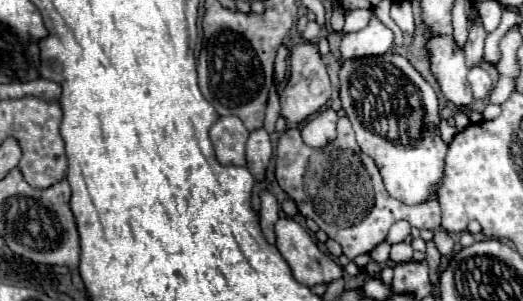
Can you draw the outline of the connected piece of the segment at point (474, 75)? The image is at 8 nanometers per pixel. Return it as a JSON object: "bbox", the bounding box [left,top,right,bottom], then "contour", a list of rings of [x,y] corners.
{"bbox":[467,66,493,100],"contour":[[[475,66],[469,70],[467,76],[471,88],[473,88],[473,96],[475,100],[485,100],[493,88],[493,78],[487,74],[487,70],[483,70],[481,66]]]}

